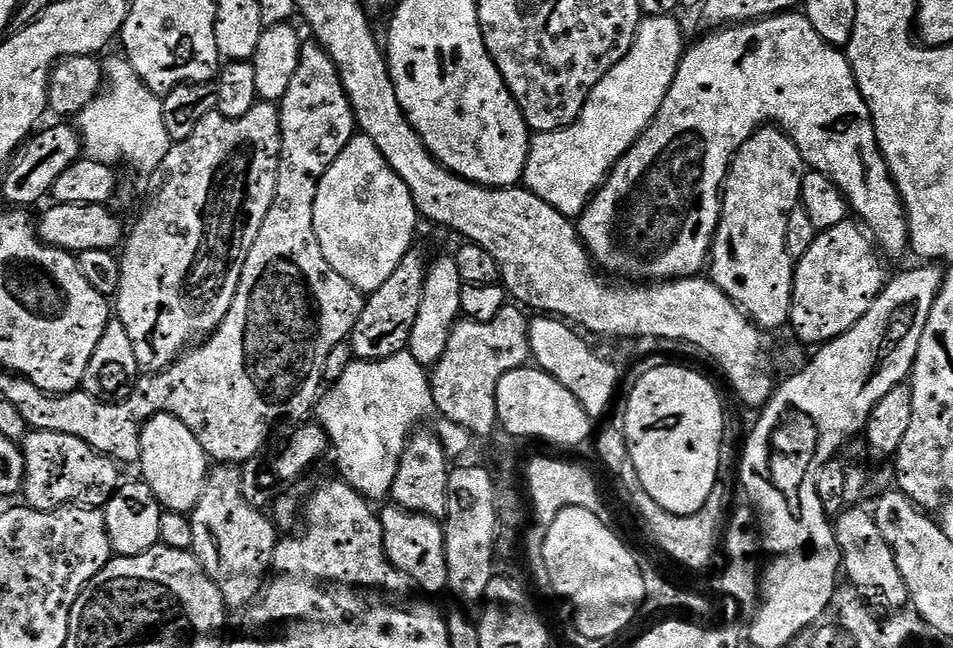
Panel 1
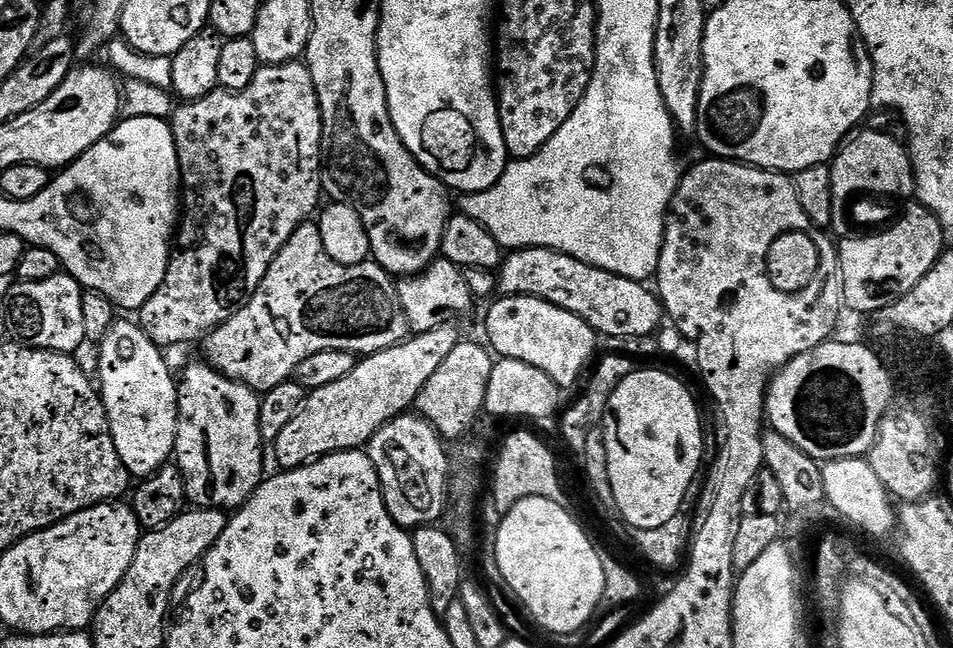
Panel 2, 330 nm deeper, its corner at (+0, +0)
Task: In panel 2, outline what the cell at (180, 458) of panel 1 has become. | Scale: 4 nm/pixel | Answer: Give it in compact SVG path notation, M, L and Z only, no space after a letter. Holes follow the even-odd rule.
M124 318L117 319L112 328L106 334L106 338L100 341L98 345L100 351L100 380L98 376L98 391L100 399L104 401L104 409L108 415L108 425L110 426L110 434L114 438L114 446L118 450L118 454L122 458L122 462L126 466L129 477L132 478L147 478L153 476L158 469L164 467L173 459L176 451L176 431L178 430L178 402L180 401L180 394L178 391L177 377L172 377L172 372L168 369L168 364L164 361L165 353L158 347L158 345L151 340L140 327L139 323L133 322L132 324Z

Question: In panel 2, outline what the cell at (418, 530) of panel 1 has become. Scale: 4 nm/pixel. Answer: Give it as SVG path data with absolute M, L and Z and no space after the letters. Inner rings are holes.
M401 414L392 420L387 420L387 422L384 423L374 435L372 435L372 439L367 441L366 451L368 457L372 459L372 465L376 467L376 473L380 479L380 489L384 492L386 510L390 514L390 518L394 518L394 522L399 528L403 528L405 530L426 528L435 525L437 521L443 517L444 506L448 502L448 461L450 459L449 453L447 451L444 453L444 447L446 447L445 441L442 439L440 433L437 432L436 427L419 414Z

